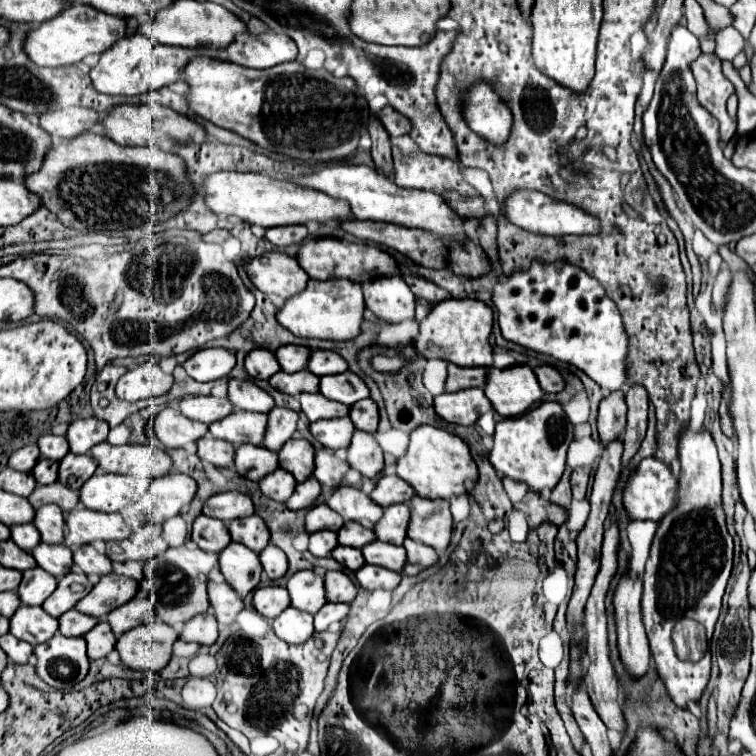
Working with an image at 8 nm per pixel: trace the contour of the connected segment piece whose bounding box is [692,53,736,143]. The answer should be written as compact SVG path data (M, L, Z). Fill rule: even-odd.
M714 53L700 55L692 63L692 71L698 83L698 101L718 119L722 141L728 143L736 131L736 123L726 111L726 101L734 93L734 85L722 75L722 63Z

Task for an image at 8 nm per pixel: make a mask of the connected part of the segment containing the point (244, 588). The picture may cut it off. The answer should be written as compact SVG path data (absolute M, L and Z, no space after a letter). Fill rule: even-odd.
M230 543L220 553L220 569L240 597L246 597L252 589L256 589L262 575L258 553L242 543Z

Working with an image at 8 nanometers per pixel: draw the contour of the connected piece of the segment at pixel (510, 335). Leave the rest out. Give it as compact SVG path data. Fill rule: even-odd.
M534 261L528 271L516 271L512 277L500 279L494 287L492 299L498 309L498 323L504 339L518 343L526 349L532 349L536 353L546 353L558 361L576 365L598 385L610 391L624 387L628 335L624 335L624 323L620 319L620 311L604 295L604 289L596 283L596 279L588 277L580 267L562 261L550 265Z

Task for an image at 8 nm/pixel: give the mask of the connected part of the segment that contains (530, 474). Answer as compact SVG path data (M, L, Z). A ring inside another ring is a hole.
M544 401L516 419L502 419L496 423L494 447L490 451L490 463L498 475L514 481L524 481L532 491L546 491L556 487L566 467L566 451L574 439L574 425L564 415L558 401Z

